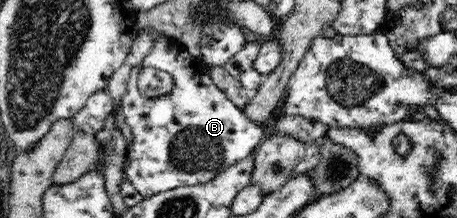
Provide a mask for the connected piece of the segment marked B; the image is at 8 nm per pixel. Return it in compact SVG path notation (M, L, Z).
M156 30L148 32L155 40L148 55L144 56L142 65L170 73L173 78L173 88L166 95L147 98L138 89L137 80L141 66L136 66L130 73L126 93L122 97L121 106L125 122L131 127L133 134L133 141L127 147L122 167L126 178L144 198L176 189L176 187L206 183L217 173L255 152L256 147L265 138L262 125L250 121L244 112L228 99L226 93L212 82L211 76L199 58L187 55L185 46L174 39Z

